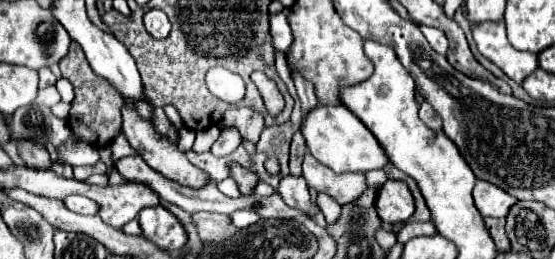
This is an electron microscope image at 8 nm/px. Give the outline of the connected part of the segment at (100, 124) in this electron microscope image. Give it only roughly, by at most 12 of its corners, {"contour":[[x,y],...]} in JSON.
{"contour":[[79,45],[59,61],[75,89],[75,141],[109,147],[121,97],[93,73]]}

